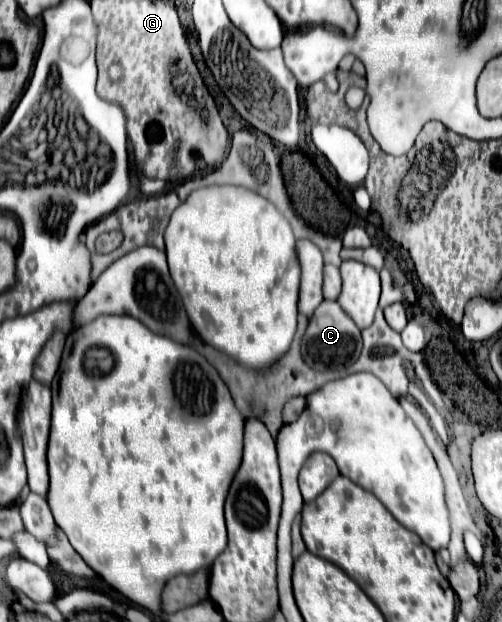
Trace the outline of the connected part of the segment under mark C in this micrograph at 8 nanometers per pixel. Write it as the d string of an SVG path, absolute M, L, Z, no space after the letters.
M323 300L323 304L319 304L315 314L311 316L307 332L301 342L301 354L305 362L315 370L345 372L359 358L361 348L363 348L361 330L351 320L351 316L335 300Z

